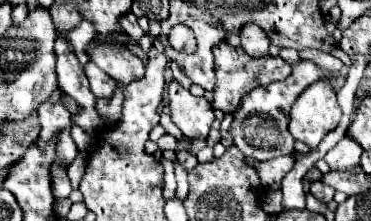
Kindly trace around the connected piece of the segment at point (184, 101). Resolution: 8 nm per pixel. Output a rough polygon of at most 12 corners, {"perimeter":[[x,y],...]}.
{"perimeter":[[176,80],[170,118],[188,140],[206,138],[214,108]]}

